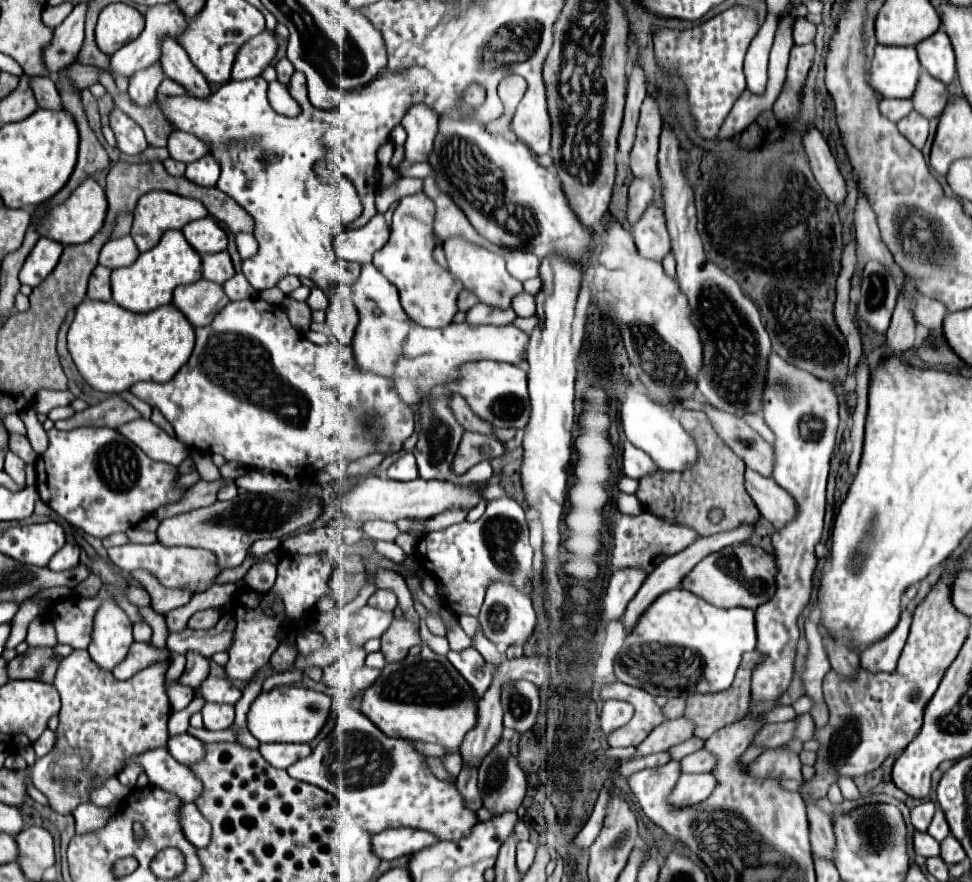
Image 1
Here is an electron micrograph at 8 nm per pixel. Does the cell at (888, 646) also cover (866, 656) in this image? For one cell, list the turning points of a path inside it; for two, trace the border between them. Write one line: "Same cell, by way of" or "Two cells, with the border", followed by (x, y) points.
Same cell, by way of (875, 652)

